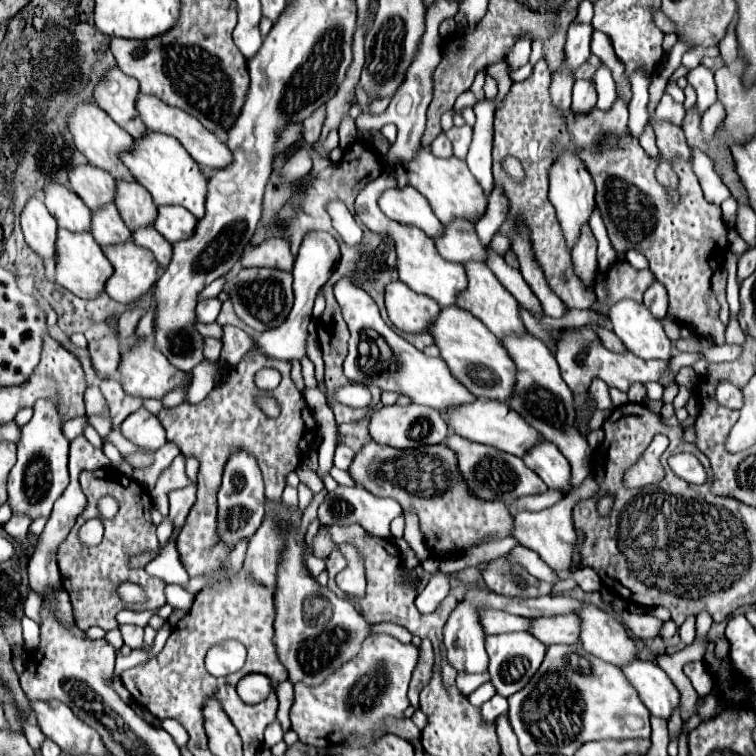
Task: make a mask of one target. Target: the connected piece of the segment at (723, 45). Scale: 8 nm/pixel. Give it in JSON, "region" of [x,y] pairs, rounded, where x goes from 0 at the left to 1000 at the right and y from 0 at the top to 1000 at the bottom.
{"region":[[[968,28],[968,33],[963,36],[958,52],[950,57],[952,73],[958,75],[958,83],[960,83],[960,86],[963,86],[966,81],[971,81],[974,73],[976,73],[976,52],[974,52],[974,44],[971,44],[971,33],[974,33],[974,28]]]}

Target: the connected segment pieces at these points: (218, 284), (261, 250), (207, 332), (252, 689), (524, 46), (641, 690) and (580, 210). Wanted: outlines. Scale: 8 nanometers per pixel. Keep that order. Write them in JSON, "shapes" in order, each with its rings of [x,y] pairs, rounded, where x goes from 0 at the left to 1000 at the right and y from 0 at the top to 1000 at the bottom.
{"shapes":[[[[286,369],[283,374],[278,374],[275,380],[270,380],[267,385],[265,385],[265,398],[267,396],[278,396],[278,393],[288,393],[288,388],[294,385],[294,377],[296,377],[296,369]]],[[[354,313],[341,324],[328,321],[317,348],[320,353],[365,353],[384,358],[389,351],[389,340],[384,335],[381,319],[370,313]]],[[[286,426],[278,430],[267,430],[267,427],[259,427],[259,435],[270,443],[270,446],[282,446],[292,448],[295,444],[295,435]]],[[[331,890],[331,893],[320,896],[315,903],[315,919],[328,933],[349,927],[360,917],[360,911],[362,909],[360,909],[357,896],[347,893],[347,890]]],[[[690,49],[683,54],[683,60],[677,60],[677,65],[672,67],[669,73],[669,81],[672,81],[672,91],[680,91],[680,89],[690,89],[693,83],[698,83],[698,75],[701,75],[701,52],[698,49]]],[[[836,872],[823,880],[823,890],[831,903],[844,914],[847,927],[868,948],[884,951],[899,930],[899,917],[886,896],[865,877],[852,872]]],[[[743,202],[730,221],[733,224],[728,224],[728,269],[735,276],[735,287],[741,292],[749,324],[757,332],[762,319],[765,319],[765,308],[770,306],[772,298],[778,298],[780,282],[788,274],[788,269],[786,269],[786,239],[783,239],[780,229],[775,226],[772,216],[757,202]]]]}

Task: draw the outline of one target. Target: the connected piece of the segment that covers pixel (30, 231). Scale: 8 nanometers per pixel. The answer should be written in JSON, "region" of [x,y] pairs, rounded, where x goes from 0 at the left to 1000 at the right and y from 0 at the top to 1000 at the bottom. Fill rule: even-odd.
{"region":[[[50,258],[40,261],[26,284],[26,298],[34,321],[61,345],[63,366],[69,369],[69,343],[71,343],[71,319],[74,319],[74,292],[56,269]]]}

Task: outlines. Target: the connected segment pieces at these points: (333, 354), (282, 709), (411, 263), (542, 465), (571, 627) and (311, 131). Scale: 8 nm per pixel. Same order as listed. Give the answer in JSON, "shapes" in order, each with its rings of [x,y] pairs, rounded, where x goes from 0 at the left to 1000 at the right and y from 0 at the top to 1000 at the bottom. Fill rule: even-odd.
{"shapes":[[[[434,372],[423,385],[429,388],[434,403],[421,427],[421,451],[431,480],[431,515],[434,522],[442,522],[450,512],[463,507],[452,493],[452,480],[460,467],[463,438],[458,433],[455,419],[450,417],[444,396],[439,393],[439,372]]],[[[373,901],[373,906],[368,906],[368,911],[362,914],[368,914],[366,951],[374,967],[378,968],[385,962],[382,942],[389,930],[389,907],[384,901]]],[[[505,229],[500,237],[489,239],[471,263],[471,284],[476,287],[476,292],[495,308],[513,313],[521,319],[524,327],[524,356],[526,356],[526,366],[529,372],[534,372],[545,385],[550,388],[561,388],[566,393],[571,393],[582,406],[590,403],[601,403],[603,390],[616,380],[616,358],[611,351],[601,351],[595,345],[590,345],[587,340],[582,340],[582,335],[574,327],[574,319],[569,313],[563,313],[563,308],[558,308],[558,303],[548,300],[548,298],[532,298],[526,292],[516,292],[500,274],[500,261],[505,253],[511,253],[513,247],[524,247],[524,237],[521,229]]],[[[717,581],[706,594],[698,594],[690,610],[712,626],[712,631],[728,644],[751,652],[754,647],[754,612],[738,597],[735,589]]],[[[733,813],[733,816],[709,816],[701,819],[701,837],[714,845],[720,853],[733,851],[762,851],[765,848],[765,827],[767,819],[754,813]]],[[[421,144],[413,155],[407,155],[407,157],[402,160],[402,187],[405,187],[405,189],[413,192],[413,189],[421,187],[429,155],[431,155],[431,147],[429,147],[429,144]]]]}

